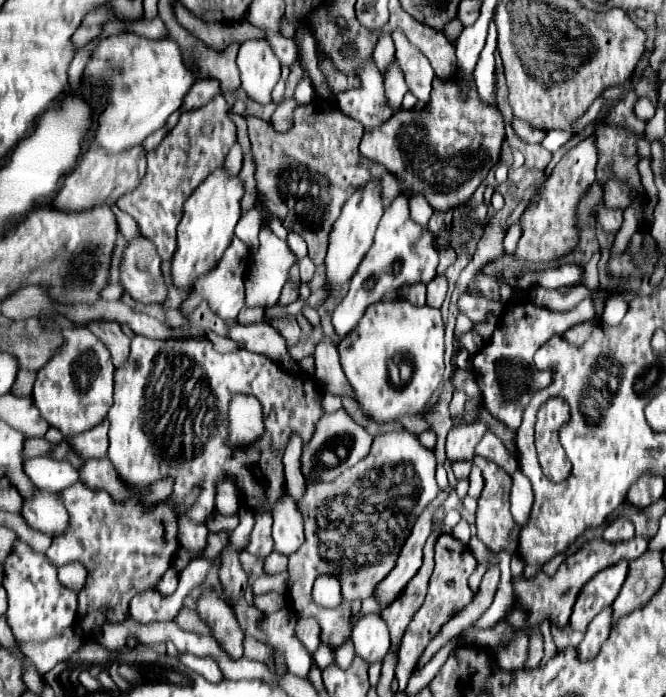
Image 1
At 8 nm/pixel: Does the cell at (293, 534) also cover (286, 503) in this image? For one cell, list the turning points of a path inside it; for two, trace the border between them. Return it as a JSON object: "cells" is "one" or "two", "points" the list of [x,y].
{"cells":"one","points":[[292,519]]}

